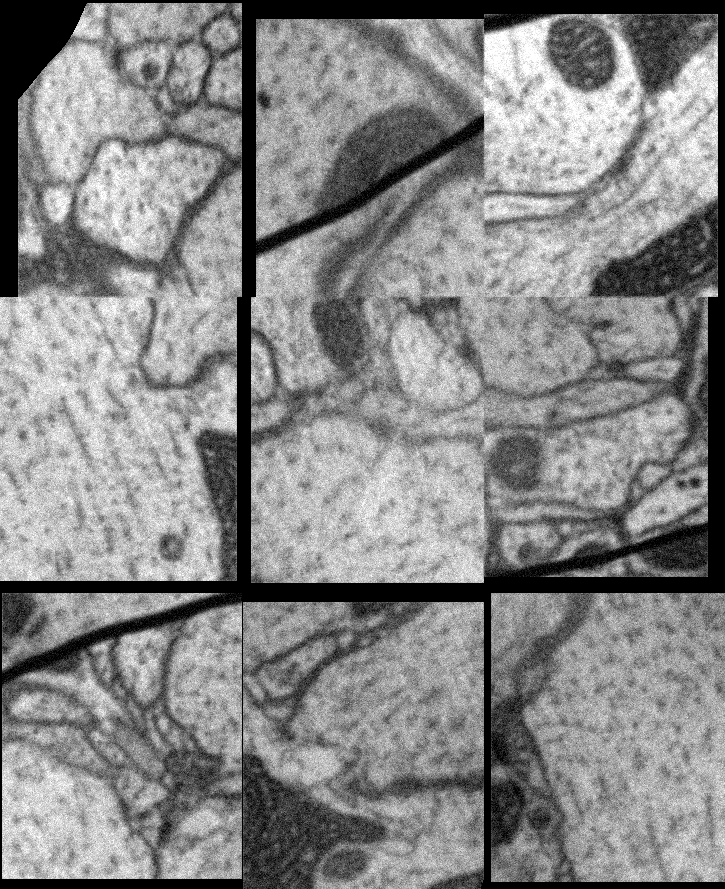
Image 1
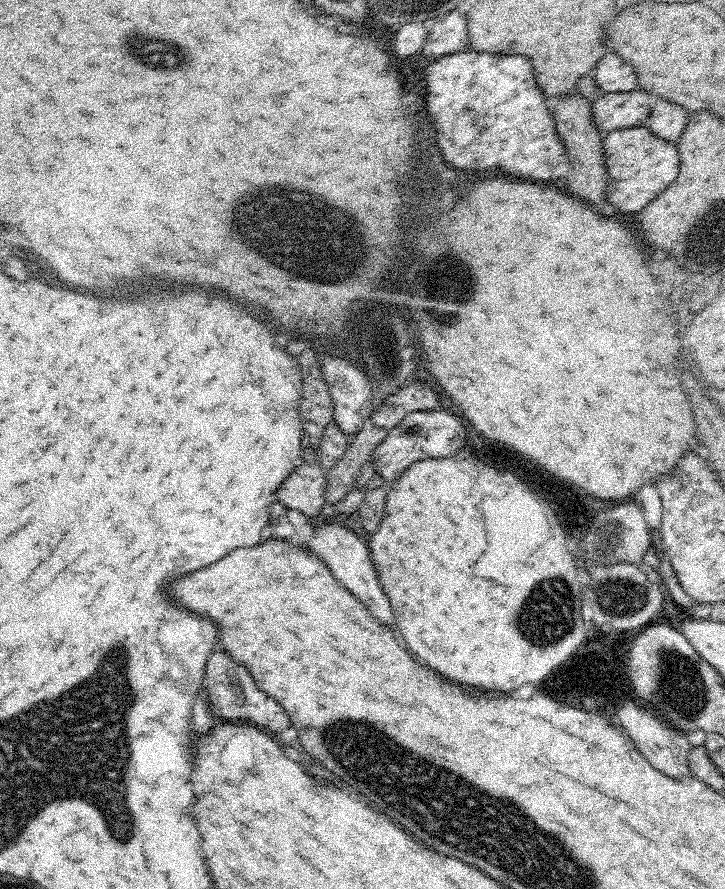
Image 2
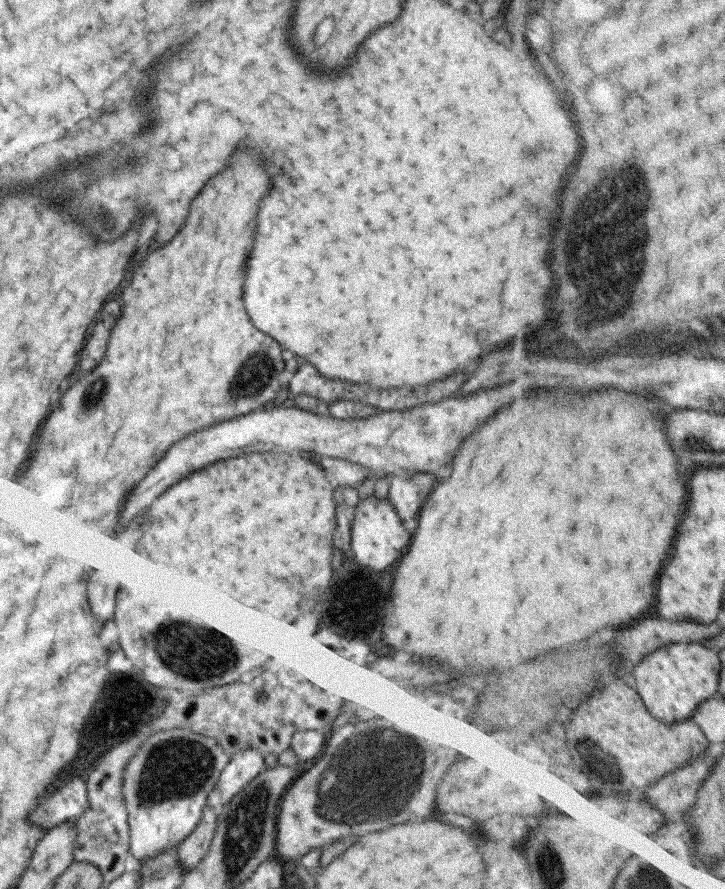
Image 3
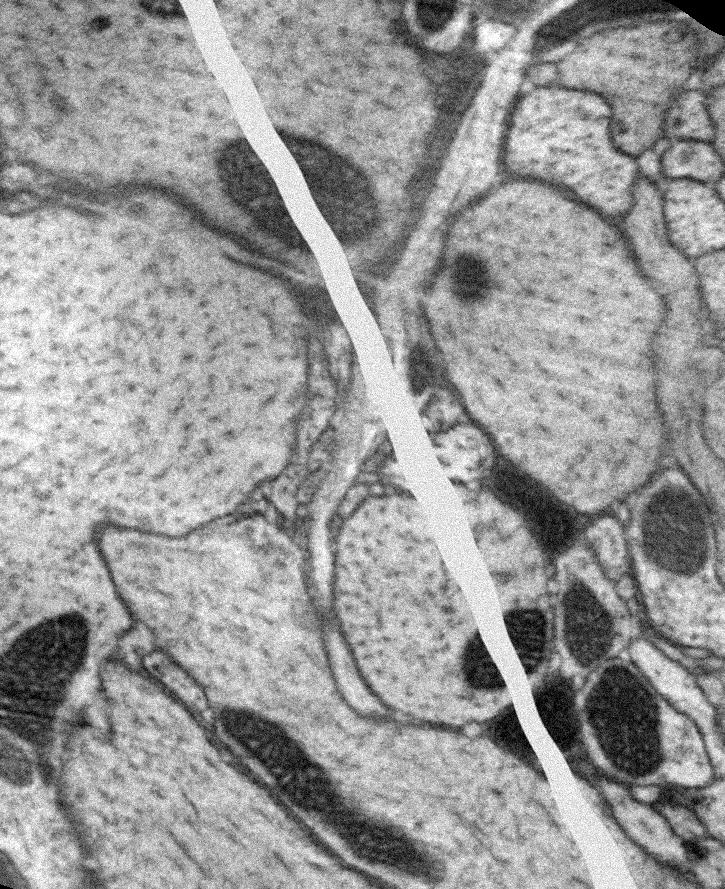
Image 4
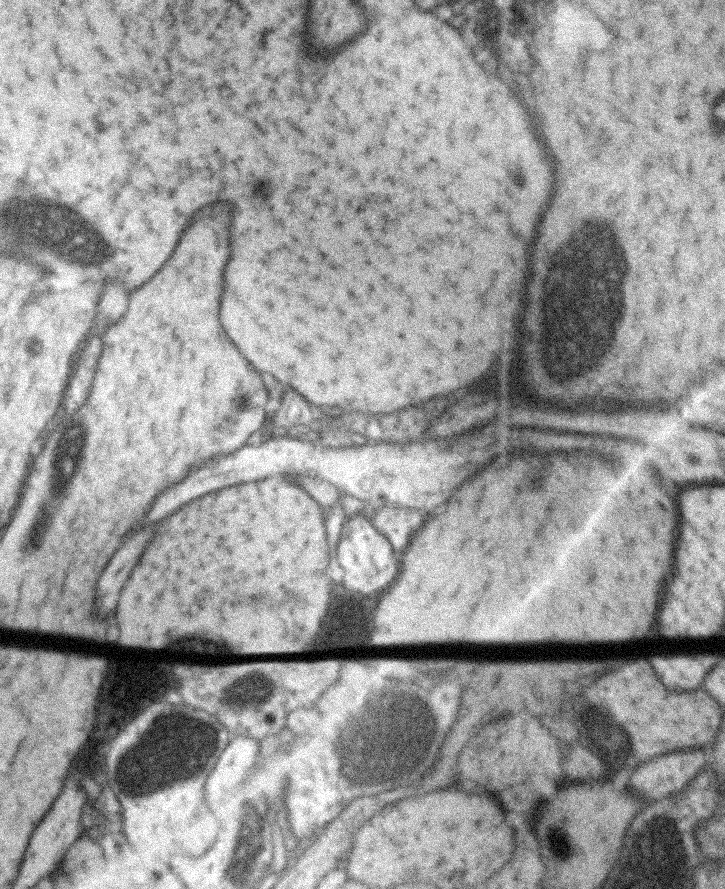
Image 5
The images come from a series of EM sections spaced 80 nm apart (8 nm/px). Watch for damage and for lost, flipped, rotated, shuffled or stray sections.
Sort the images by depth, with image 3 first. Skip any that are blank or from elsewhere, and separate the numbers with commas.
3, 5, 4, 1, 2

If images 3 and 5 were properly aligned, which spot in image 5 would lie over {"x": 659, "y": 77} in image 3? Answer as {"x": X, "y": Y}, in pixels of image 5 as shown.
{"x": 642, "y": 106}

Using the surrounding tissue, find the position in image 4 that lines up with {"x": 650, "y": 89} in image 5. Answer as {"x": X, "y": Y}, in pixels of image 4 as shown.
{"x": 95, "y": 54}

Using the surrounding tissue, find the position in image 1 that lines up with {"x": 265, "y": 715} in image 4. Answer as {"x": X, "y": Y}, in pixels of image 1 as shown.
{"x": 586, "y": 291}

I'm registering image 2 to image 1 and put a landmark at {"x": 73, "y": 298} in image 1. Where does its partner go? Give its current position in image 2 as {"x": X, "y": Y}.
{"x": 193, "y": 478}

